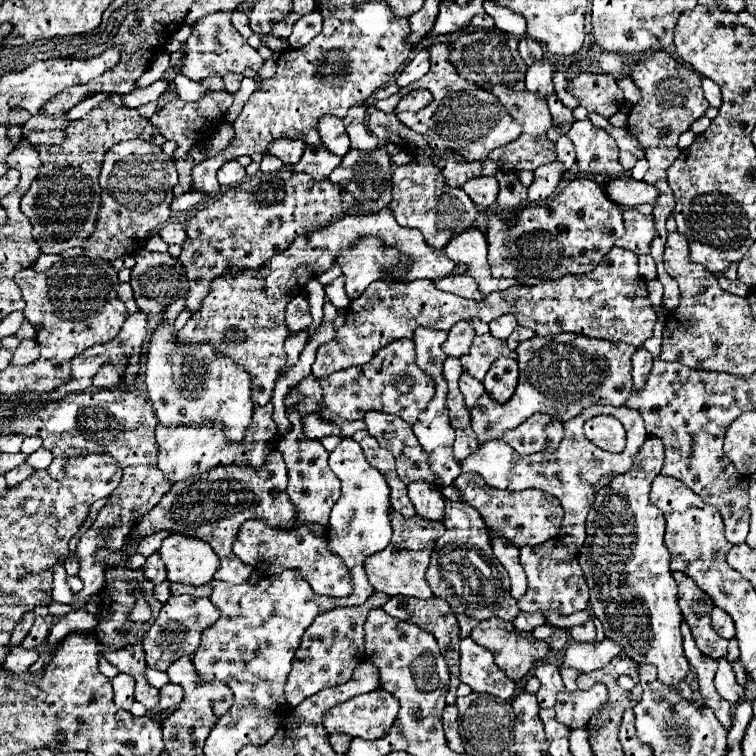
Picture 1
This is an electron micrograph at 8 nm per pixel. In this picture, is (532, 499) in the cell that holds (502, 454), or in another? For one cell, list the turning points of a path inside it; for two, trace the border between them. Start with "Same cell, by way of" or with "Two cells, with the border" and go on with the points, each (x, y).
Two cells, with the border (462, 473), (479, 474), (488, 486), (499, 491), (521, 492), (522, 490), (536, 489), (555, 496), (564, 509), (564, 517), (557, 537)

